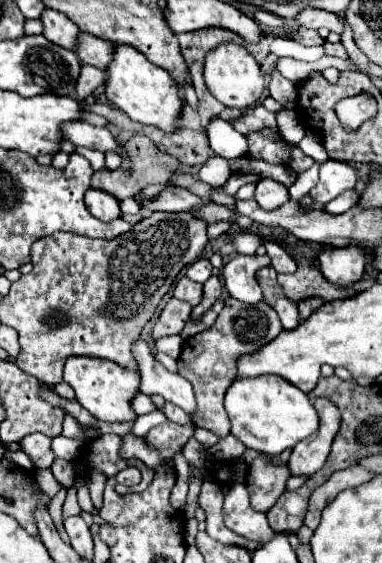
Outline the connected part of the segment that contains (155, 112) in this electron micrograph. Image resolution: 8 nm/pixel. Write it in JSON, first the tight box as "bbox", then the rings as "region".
{"bbox":[105,44,183,134],"region":[[[117,44],[115,54],[113,54],[113,62],[109,64],[107,74],[109,74],[107,90],[105,90],[107,100],[113,102],[119,110],[123,110],[131,120],[147,124],[147,126],[155,126],[167,134],[175,132],[179,128],[177,120],[183,112],[183,100],[179,96],[177,82],[169,72],[151,64],[133,46]]]}

